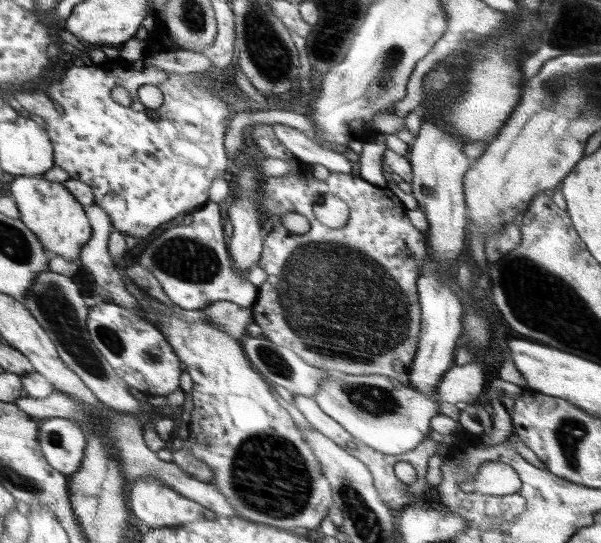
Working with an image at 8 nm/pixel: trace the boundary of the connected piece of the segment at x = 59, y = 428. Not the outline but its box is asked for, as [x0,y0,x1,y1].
[38,418,87,475]

